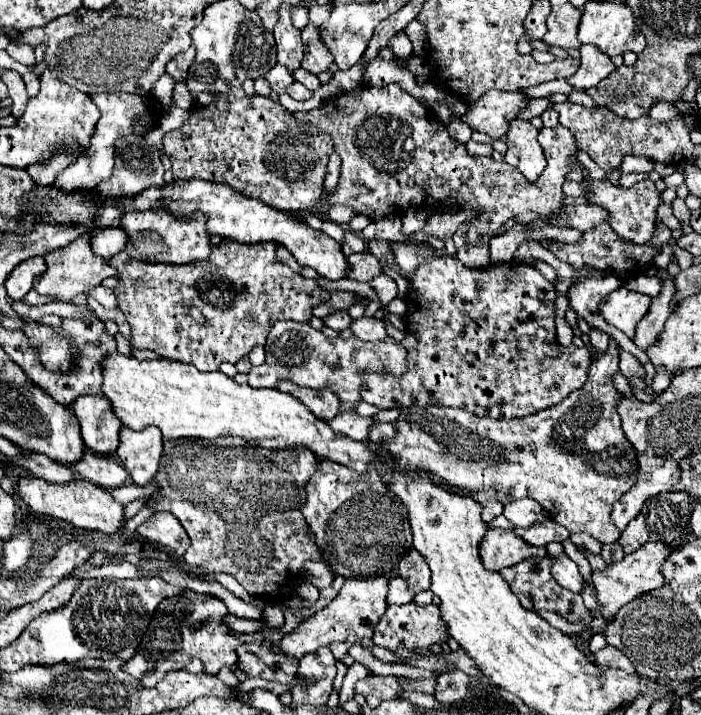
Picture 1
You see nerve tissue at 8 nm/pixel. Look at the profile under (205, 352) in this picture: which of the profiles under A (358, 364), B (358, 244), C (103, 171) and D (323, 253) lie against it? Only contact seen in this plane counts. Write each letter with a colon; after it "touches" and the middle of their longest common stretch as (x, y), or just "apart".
A: touches (282, 320)
B: apart
C: apart
D: touches (249, 242)

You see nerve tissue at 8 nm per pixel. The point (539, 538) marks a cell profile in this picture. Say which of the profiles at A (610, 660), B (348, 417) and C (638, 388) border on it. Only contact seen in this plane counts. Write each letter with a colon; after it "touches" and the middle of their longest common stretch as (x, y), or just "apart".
A: apart
B: apart
C: apart

